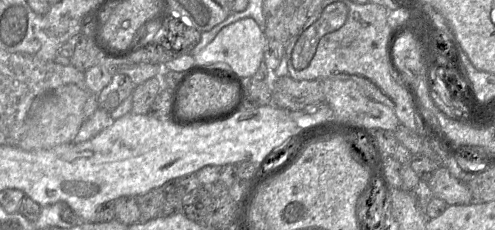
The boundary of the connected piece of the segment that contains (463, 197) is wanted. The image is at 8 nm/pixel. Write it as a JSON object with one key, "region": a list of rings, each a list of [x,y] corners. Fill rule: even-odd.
{"region":[[[446,167],[436,168],[427,183],[434,197],[444,200],[448,205],[472,203],[472,196],[466,183],[452,176]]]}

